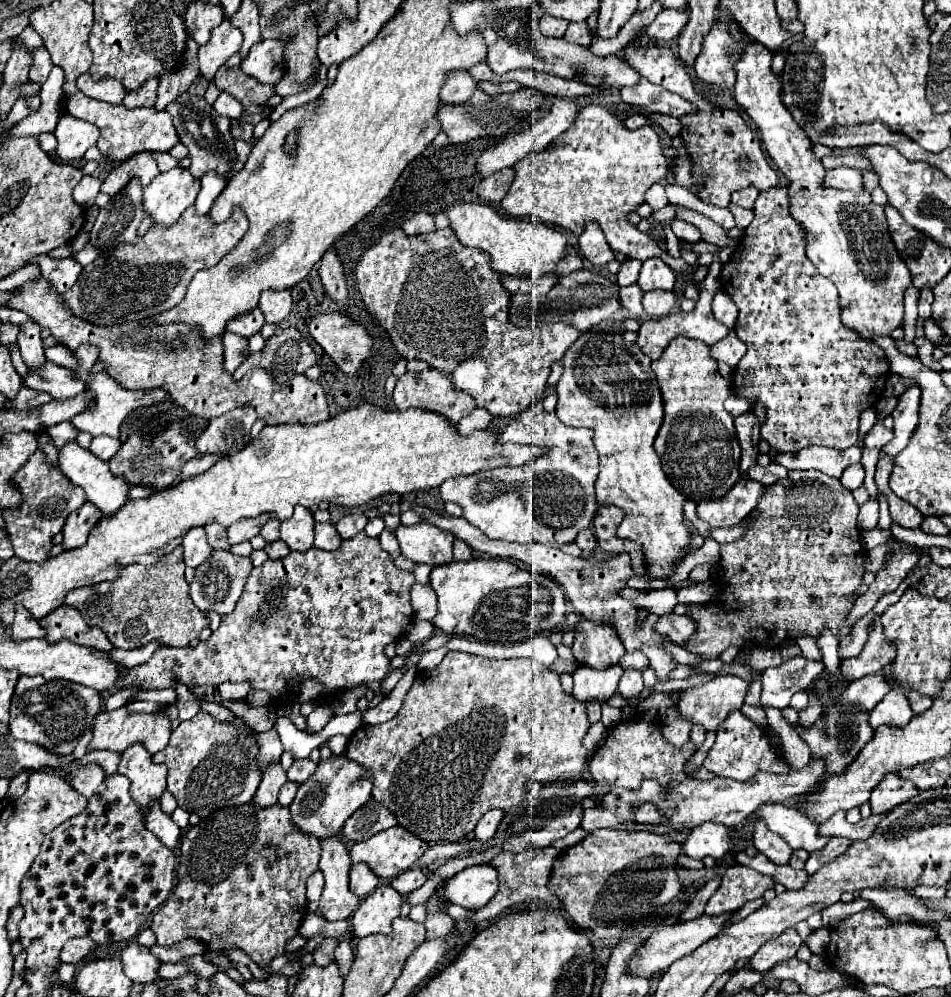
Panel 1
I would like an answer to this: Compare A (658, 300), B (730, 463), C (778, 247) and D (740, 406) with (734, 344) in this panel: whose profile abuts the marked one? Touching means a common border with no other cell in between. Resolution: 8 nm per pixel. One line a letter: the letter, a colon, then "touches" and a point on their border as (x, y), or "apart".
A: apart
B: touches (712, 355)
C: touches (743, 343)
D: apart

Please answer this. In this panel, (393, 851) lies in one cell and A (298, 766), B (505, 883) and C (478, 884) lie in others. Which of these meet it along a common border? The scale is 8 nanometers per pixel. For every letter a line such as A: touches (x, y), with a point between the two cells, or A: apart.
A: apart
B: apart
C: apart

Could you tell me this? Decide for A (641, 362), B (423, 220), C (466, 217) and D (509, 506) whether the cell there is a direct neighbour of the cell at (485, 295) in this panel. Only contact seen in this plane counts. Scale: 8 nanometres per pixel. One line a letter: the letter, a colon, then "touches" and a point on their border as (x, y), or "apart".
A: touches (570, 346)
B: touches (417, 234)
C: touches (475, 248)
D: touches (526, 407)

